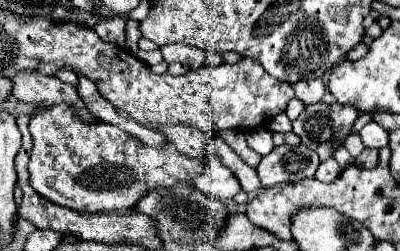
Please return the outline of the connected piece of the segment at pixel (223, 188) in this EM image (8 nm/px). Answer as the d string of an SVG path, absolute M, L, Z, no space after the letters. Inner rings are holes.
M220 160L206 162L206 168L202 176L194 180L194 186L202 190L206 196L222 200L222 202L232 200L242 190L238 178L226 166L222 166Z

